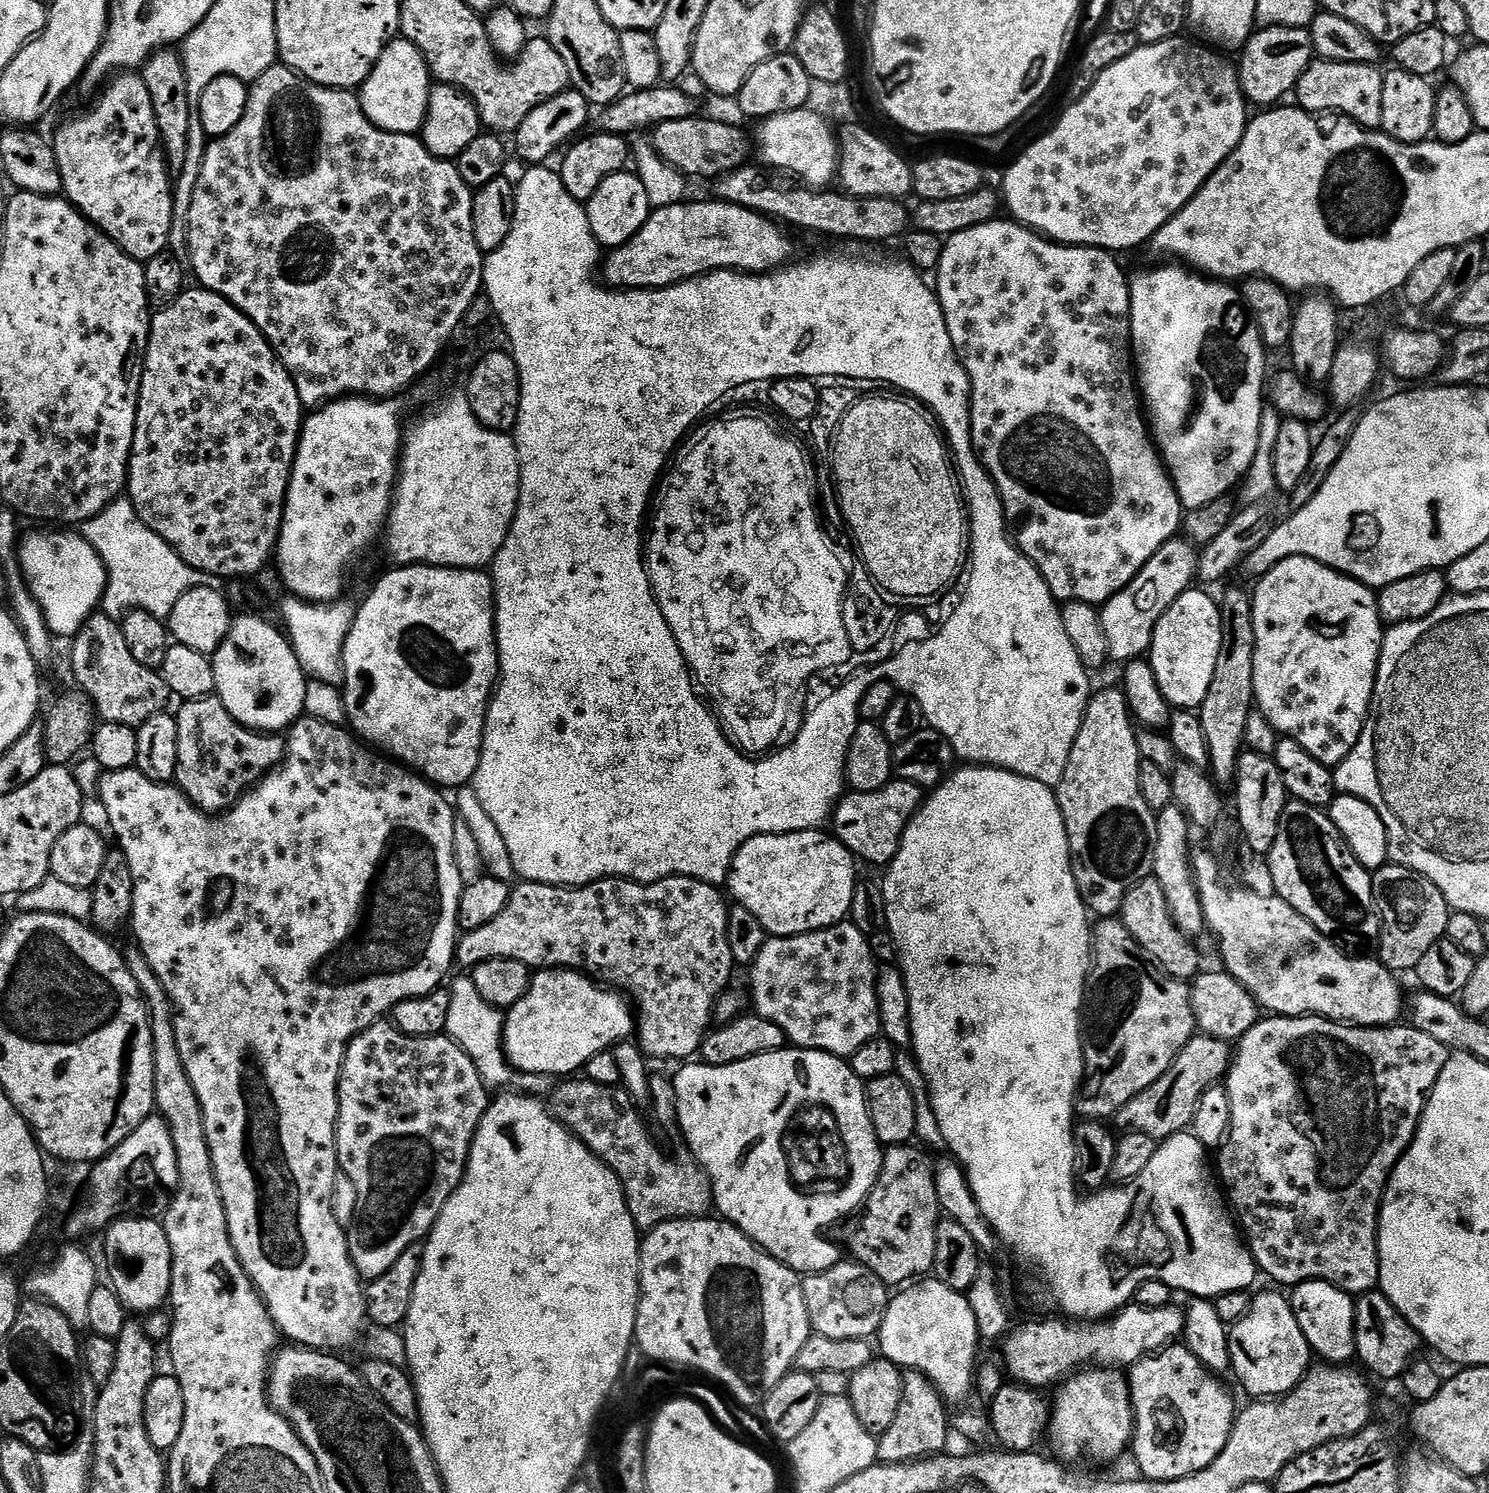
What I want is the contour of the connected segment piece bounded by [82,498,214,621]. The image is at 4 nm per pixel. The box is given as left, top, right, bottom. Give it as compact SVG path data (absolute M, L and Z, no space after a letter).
M117 498L94 518L85 520L82 535L104 560L108 585L104 591L102 612L114 621L119 621L136 608L167 621L182 594L191 588L213 587L213 577L207 576L205 572L196 572L186 562L182 562L175 550L161 536L154 534L154 530L150 530L142 518L138 518L131 499Z

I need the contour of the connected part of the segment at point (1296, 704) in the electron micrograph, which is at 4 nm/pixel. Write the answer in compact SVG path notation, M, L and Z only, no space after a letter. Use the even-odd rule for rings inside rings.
M1305 556L1286 558L1282 562L1271 565L1269 571L1256 584L1256 592L1251 593L1252 613L1254 614L1254 701L1258 711L1274 726L1274 730L1280 733L1281 737L1298 742L1318 762L1329 766L1342 763L1354 750L1358 738L1364 729L1366 718L1372 707L1372 695L1376 685L1376 671L1380 665L1380 647L1384 645L1385 625L1382 623L1380 608L1376 604L1377 593L1369 588L1367 584L1359 584L1351 576L1343 576L1341 572L1334 571L1316 560Z

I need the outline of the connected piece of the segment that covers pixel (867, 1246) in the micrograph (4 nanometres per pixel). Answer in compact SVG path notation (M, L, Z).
M898 1144L885 1151L880 1176L862 1209L860 1229L852 1240L855 1263L865 1264L889 1286L904 1286L931 1273L934 1262L934 1238L942 1211L935 1190L933 1157L916 1147Z

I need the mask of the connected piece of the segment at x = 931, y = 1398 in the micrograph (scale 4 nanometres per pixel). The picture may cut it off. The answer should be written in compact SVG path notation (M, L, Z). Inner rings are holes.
M905 1371L902 1382L902 1402L890 1430L879 1433L876 1442L876 1458L882 1464L905 1464L911 1460L924 1460L928 1456L938 1456L945 1451L950 1432L949 1405L944 1403L939 1392L933 1390L932 1383L920 1372Z

